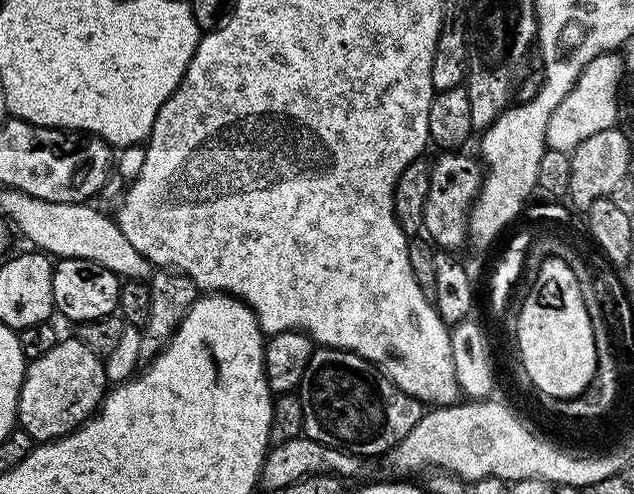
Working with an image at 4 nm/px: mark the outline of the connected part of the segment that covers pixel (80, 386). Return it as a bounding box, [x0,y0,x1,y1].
[16,338,109,442]

